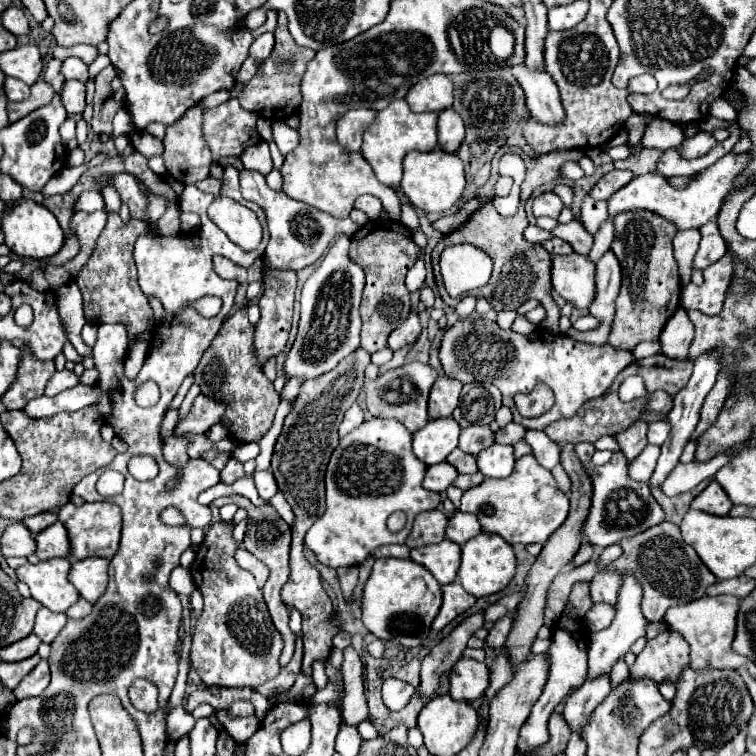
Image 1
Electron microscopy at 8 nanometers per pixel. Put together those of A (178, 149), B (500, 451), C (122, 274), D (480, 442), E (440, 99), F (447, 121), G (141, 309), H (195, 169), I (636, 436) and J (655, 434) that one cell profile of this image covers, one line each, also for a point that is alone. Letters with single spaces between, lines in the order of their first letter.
A H
B
C G
D
E
F
I
J

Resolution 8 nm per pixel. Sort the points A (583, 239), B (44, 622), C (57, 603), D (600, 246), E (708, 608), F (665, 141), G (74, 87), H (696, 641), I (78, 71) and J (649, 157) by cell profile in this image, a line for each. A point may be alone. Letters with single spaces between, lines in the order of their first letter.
A
B
C
D
E H
F
G
I
J

